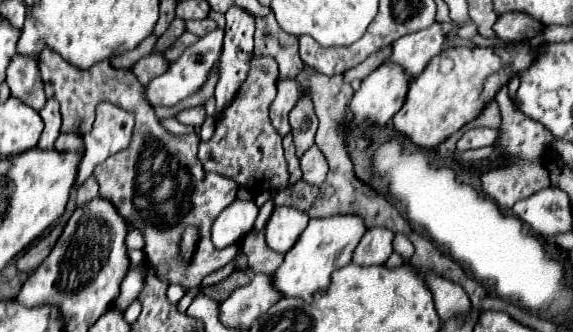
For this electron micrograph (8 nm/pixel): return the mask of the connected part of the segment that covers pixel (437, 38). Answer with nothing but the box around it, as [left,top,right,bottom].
[385,22,445,80]

